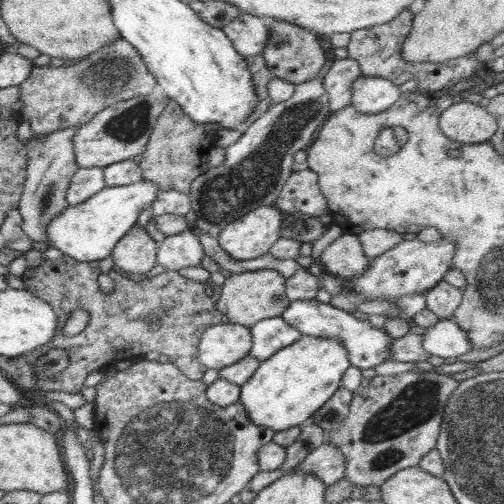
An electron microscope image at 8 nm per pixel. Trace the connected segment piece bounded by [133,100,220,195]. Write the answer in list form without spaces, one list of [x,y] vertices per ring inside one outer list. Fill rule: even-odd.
[[[170,100],[168,106],[162,110],[154,130],[151,131],[150,140],[146,150],[133,158],[142,172],[142,178],[158,185],[159,191],[176,190],[188,195],[191,184],[203,175],[210,167],[206,154],[216,146],[218,124],[198,124],[194,122],[176,101]]]

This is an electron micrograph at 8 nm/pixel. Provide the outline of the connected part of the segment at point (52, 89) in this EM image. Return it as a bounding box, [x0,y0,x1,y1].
[19,38,157,138]

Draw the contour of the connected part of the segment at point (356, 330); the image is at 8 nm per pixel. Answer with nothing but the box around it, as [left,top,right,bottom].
[281,299,392,369]

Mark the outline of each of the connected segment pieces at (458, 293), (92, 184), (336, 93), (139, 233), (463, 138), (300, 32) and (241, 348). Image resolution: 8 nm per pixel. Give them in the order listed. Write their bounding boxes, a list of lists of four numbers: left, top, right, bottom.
[[424,280,463,319],[66,167,106,206],[322,58,361,112],[111,225,157,276],[438,101,498,145],[262,17,326,85],[198,322,252,371]]

